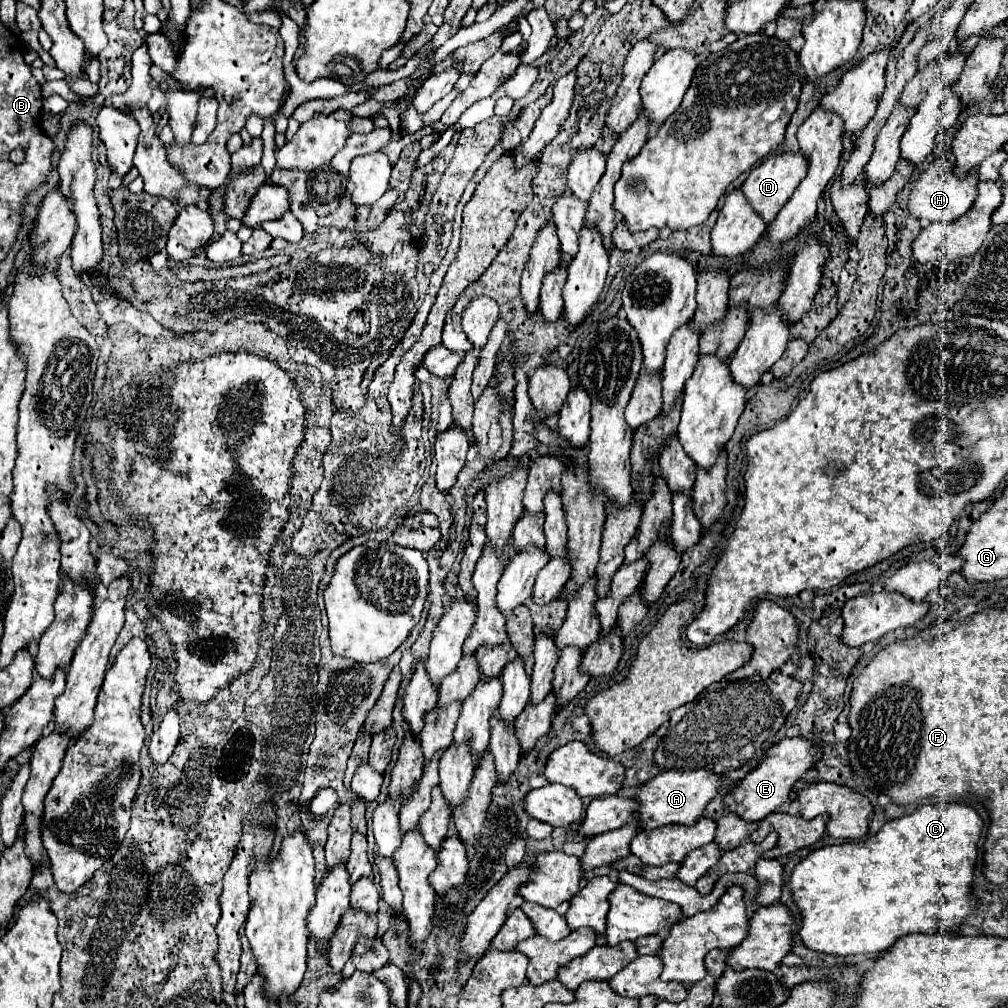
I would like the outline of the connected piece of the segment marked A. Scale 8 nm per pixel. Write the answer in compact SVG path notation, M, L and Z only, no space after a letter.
M692 769L692 771L664 771L656 775L652 781L642 785L636 799L640 801L638 817L642 819L642 829L656 829L670 823L694 825L702 815L706 805L720 793L724 785L724 775L708 773L708 769Z

